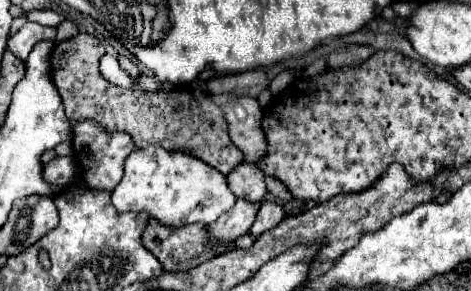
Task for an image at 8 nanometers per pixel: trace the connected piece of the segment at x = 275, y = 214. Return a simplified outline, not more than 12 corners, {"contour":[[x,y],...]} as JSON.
{"contour":[[261,203],[251,235],[273,229],[283,219],[281,205]]}

